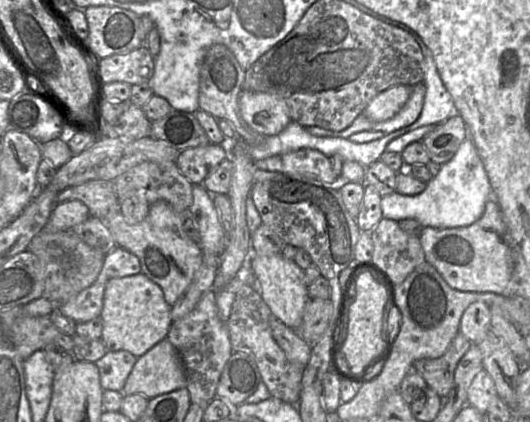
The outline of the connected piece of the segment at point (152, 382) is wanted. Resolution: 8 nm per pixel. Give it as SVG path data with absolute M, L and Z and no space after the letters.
M165 338L138 357L121 392L123 396L141 394L151 399L186 386L181 357Z

